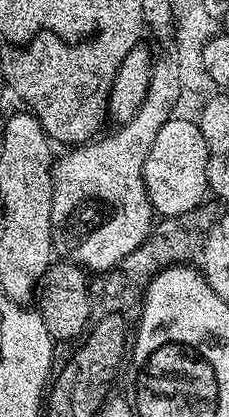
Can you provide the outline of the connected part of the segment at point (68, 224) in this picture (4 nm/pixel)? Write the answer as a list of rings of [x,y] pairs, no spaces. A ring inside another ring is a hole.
[[[176,42],[165,43],[161,47],[161,56],[156,56],[153,72],[150,77],[149,92],[142,107],[135,113],[129,123],[122,123],[110,133],[106,139],[94,138],[92,141],[74,146],[65,156],[58,158],[53,164],[53,196],[51,197],[51,233],[53,245],[61,251],[66,260],[84,267],[86,272],[100,273],[116,267],[123,257],[127,257],[142,243],[155,223],[155,212],[149,203],[147,189],[143,181],[143,165],[147,161],[147,153],[151,153],[151,141],[155,141],[155,133],[163,129],[168,119],[173,118],[173,110],[177,108],[183,94],[179,78],[179,47]]]

